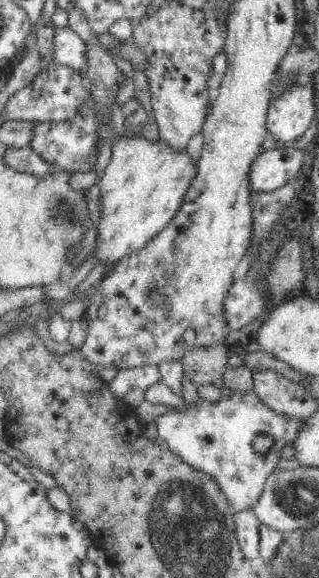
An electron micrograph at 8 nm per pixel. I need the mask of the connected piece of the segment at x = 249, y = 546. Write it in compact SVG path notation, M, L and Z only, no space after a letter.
M245 509L233 514L235 534L245 556L249 559L259 555L259 519L253 509Z

